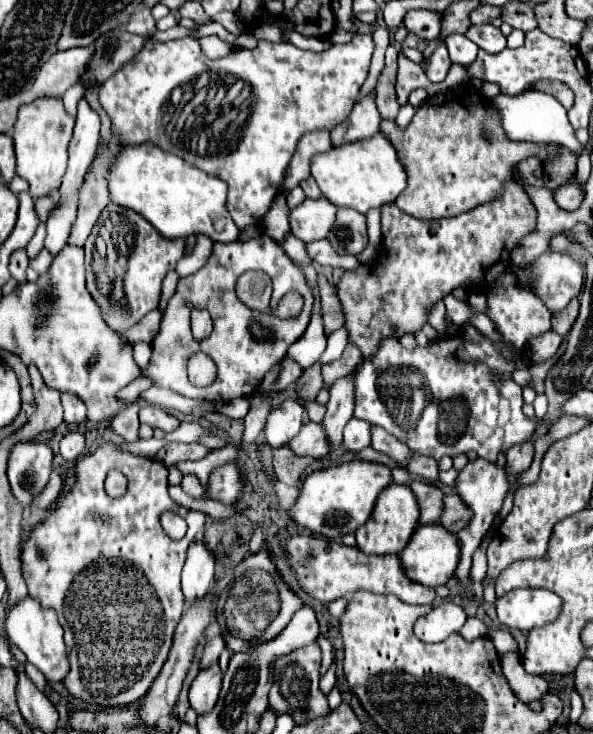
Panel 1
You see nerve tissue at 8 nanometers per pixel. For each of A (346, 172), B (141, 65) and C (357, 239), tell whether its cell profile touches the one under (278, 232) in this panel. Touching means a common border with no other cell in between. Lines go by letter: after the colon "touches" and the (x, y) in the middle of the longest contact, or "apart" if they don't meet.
A: apart
B: touches (270, 206)
C: apart

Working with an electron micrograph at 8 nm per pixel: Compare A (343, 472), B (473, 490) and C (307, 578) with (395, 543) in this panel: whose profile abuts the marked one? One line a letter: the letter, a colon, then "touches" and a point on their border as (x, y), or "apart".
A: touches (373, 507)
B: apart
C: touches (374, 554)

